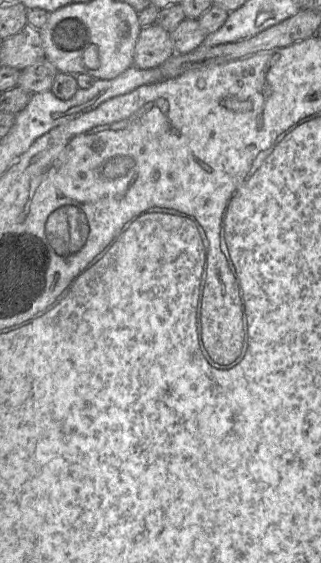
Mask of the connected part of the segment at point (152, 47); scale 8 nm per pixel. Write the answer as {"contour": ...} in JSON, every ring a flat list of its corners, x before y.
{"contour":[[158,23,142,28,134,51,133,67,158,68,171,58,175,50,170,33]]}

